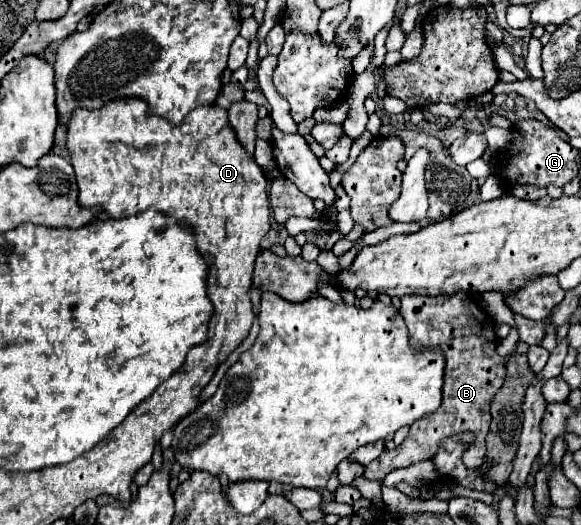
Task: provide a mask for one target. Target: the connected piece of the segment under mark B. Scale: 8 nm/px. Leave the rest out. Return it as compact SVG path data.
M467 293L455 295L405 295L401 297L401 317L409 329L409 345L415 351L421 349L439 349L445 355L445 377L443 377L443 403L433 413L423 415L419 421L411 425L405 441L395 449L385 449L379 459L373 459L365 467L365 477L383 481L385 475L399 467L409 467L411 463L419 463L423 459L431 459L435 451L439 451L441 441L447 437L457 437L461 433L471 433L475 441L469 445L467 453L463 453L465 467L479 467L485 461L485 437L487 427L491 423L491 399L495 391L503 385L507 375L505 359L495 351L497 335L495 323L491 317L473 303Z

